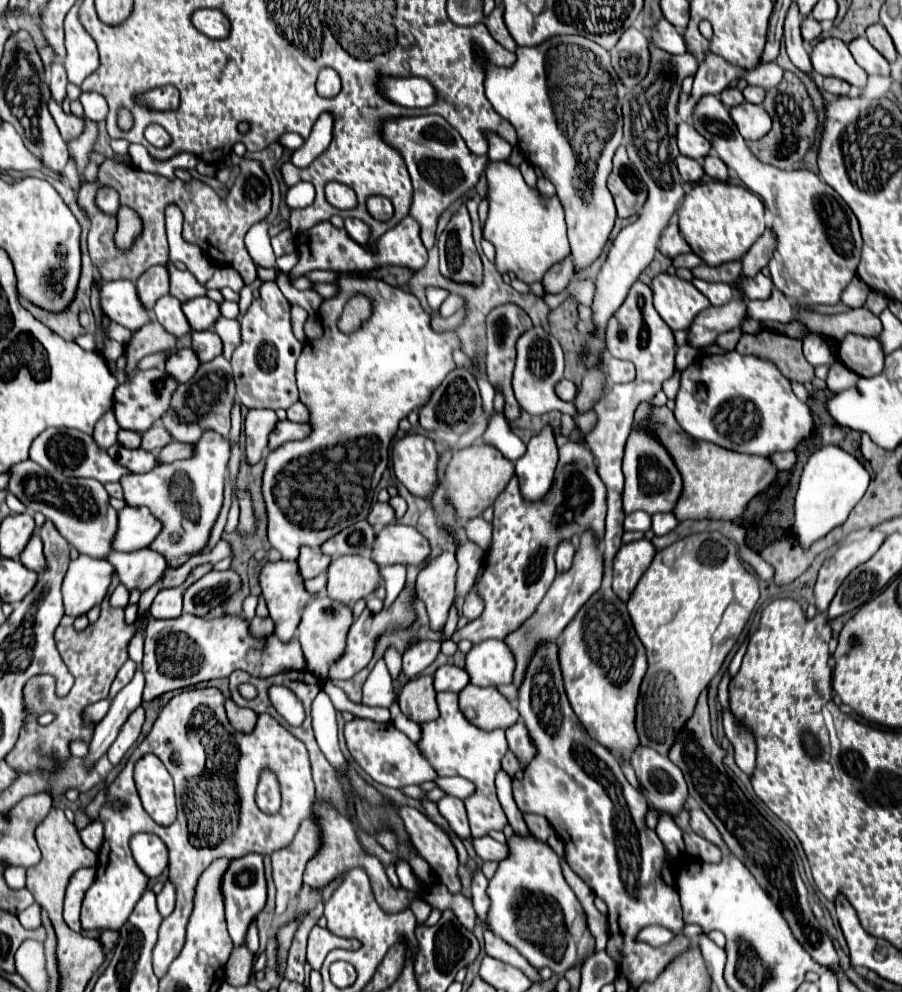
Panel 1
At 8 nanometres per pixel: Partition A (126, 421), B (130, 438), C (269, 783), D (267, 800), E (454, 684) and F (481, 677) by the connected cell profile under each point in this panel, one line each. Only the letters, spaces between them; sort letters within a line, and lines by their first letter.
A
B
C D
E
F

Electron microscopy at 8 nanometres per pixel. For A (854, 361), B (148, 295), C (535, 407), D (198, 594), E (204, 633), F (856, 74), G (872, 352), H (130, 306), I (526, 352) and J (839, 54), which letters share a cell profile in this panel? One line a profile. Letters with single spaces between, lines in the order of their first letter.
A G
B
C I
D
E
F J
H

